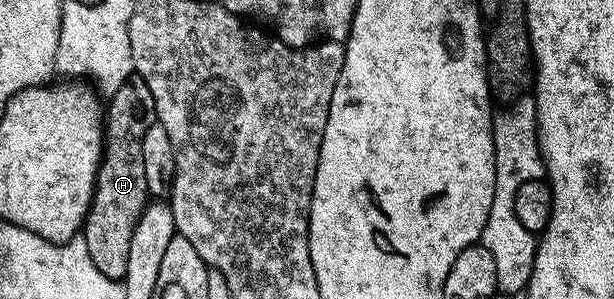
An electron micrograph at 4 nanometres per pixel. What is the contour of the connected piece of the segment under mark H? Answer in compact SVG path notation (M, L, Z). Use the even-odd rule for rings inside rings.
M128 77L118 91L106 101L104 126L104 153L100 157L100 169L96 172L96 189L92 192L92 206L84 220L82 236L94 259L94 267L111 281L120 281L126 275L125 261L104 261L104 257L124 257L120 253L120 237L128 237L128 229L136 226L132 217L140 217L150 194L146 187L146 167L142 163L142 139L150 127L157 124L156 100L150 95L150 87L141 77ZM108 217L116 217L116 225L104 225Z

